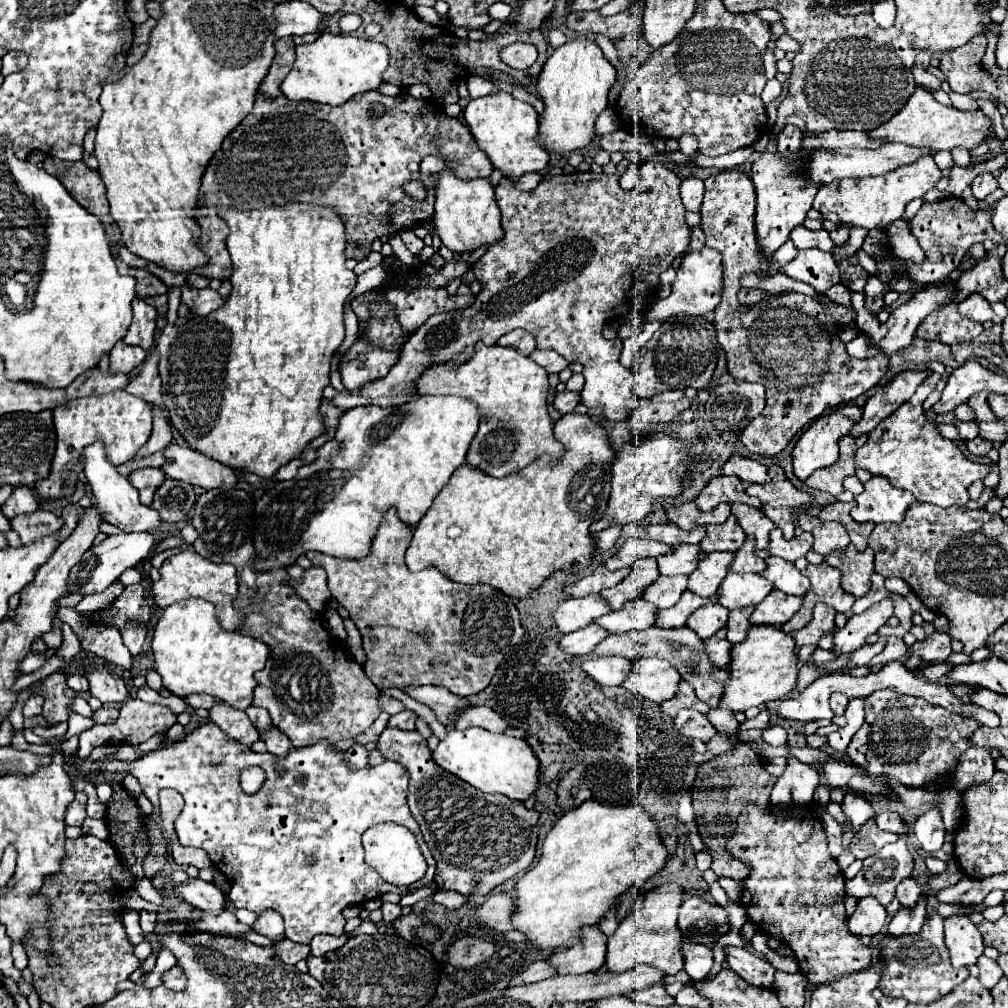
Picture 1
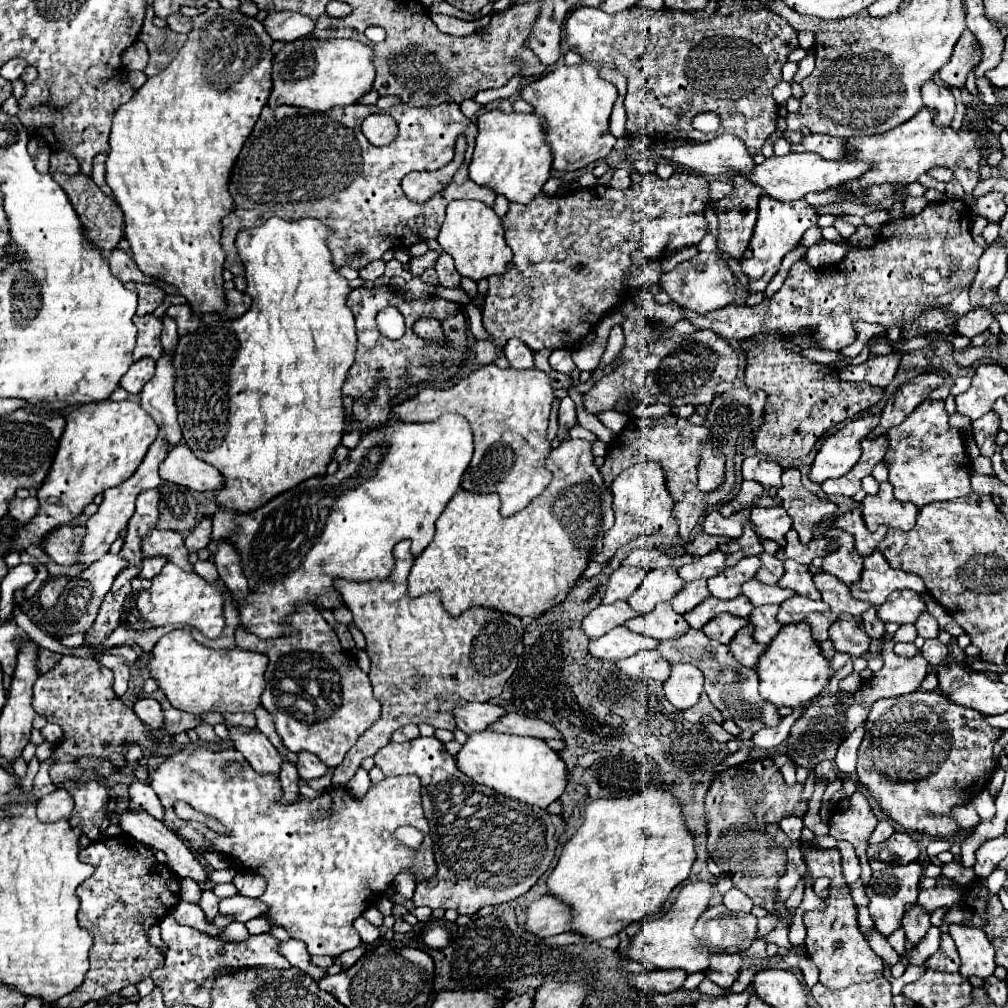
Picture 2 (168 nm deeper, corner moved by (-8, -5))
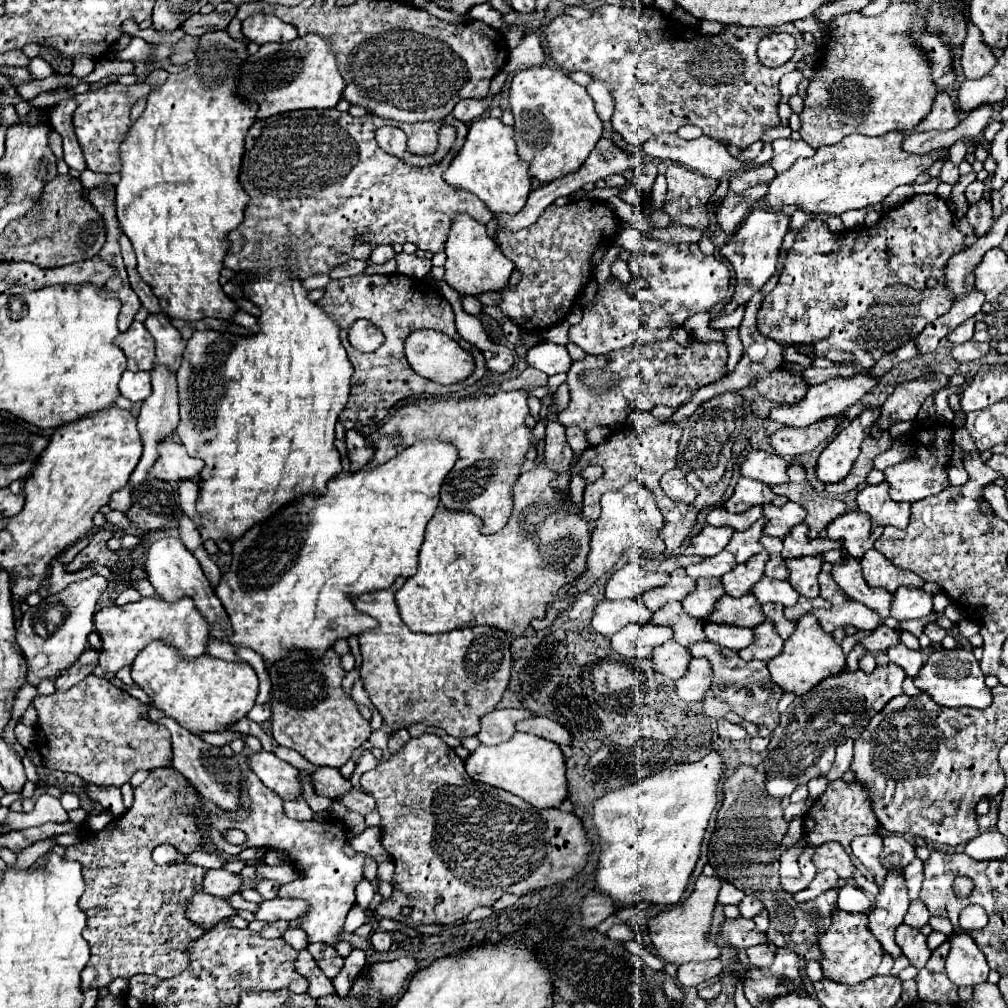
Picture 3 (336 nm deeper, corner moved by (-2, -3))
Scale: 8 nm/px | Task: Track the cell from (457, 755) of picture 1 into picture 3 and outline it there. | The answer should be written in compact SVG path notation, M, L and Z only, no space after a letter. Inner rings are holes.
M517 732L509 742L499 746L479 746L465 760L467 774L483 784L499 786L535 808L559 808L559 804L567 796L567 780L565 780L565 758L561 748L555 742L545 738L537 738L533 734Z

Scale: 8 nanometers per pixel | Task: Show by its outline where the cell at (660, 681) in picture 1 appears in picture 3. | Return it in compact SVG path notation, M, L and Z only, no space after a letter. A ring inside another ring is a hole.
M693 658L687 676L677 680L677 696L685 702L699 702L705 698L705 692L711 688L713 668L707 658Z

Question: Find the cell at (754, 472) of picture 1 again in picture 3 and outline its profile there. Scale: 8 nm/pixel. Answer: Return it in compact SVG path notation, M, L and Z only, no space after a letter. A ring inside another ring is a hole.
M753 450L741 464L741 476L775 486L789 480L787 466L789 462L777 454L769 454L765 450Z

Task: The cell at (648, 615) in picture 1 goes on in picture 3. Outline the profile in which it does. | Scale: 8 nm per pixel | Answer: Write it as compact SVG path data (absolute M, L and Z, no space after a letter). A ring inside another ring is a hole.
M671 602L671 604L665 604L663 610L655 612L651 616L651 622L653 624L659 624L659 626L669 626L673 628L675 632L675 640L683 646L691 646L695 642L701 642L705 640L705 632L703 632L703 626L705 626L705 620L703 618L693 618L689 616L681 602Z

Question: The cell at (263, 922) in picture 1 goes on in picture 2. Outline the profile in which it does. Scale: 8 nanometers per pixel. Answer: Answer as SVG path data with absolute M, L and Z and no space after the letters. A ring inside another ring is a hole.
M285 940L285 942L279 942L277 946L279 954L283 954L293 966L297 966L299 970L303 970L305 974L309 974L311 978L319 980L323 974L325 974L325 968L317 968L309 962L309 952L305 950L305 944L303 942L297 942L297 940Z

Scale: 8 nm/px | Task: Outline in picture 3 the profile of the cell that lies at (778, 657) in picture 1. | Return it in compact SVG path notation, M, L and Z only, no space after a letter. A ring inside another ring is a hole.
M805 614L799 618L797 630L791 634L791 638L785 640L783 652L767 662L767 668L775 680L785 692L795 692L795 694L805 694L813 686L817 686L821 680L843 672L845 668L845 654L841 646L833 640L831 634L823 632L819 620L815 614Z

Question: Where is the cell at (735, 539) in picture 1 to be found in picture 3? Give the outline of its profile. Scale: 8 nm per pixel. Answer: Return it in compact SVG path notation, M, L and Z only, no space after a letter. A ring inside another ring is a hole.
M761 518L761 520L757 520L749 530L735 532L733 538L729 540L727 550L731 550L731 554L737 556L737 562L739 562L739 564L747 562L751 556L755 556L755 554L759 554L759 552L763 550L759 538L761 538L761 534L763 534L763 526L765 526L765 524L767 524L767 520Z

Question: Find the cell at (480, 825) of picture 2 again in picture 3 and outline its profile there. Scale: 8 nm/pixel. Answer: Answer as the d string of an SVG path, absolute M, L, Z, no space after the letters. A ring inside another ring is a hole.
M435 734L411 738L403 752L391 754L389 760L363 774L361 784L377 800L383 834L381 842L395 864L393 894L371 910L375 922L391 918L411 928L421 924L449 924L451 920L465 918L473 908L491 906L503 894L525 896L545 886L565 882L585 868L591 854L591 842L583 822L575 814L537 810L507 790L489 788L471 780L465 772L465 762ZM405 906L411 908L409 916L401 914Z

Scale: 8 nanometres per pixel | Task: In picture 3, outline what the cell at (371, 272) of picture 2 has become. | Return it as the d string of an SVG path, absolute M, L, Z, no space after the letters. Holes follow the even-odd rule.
M347 260L345 264L335 266L335 268L329 272L329 276L331 276L331 278L355 276L355 274L361 274L365 268L367 268L367 262L365 262L365 260Z

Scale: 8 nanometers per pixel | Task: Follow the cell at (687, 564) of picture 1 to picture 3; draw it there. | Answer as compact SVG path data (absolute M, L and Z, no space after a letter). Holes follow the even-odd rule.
M723 550L719 556L705 558L703 562L693 564L693 566L687 566L685 570L687 570L687 574L689 574L691 578L697 580L697 578L711 578L711 576L721 578L723 574L727 574L727 572L733 570L735 566L737 566L735 556L733 556L731 552L727 552L727 550Z

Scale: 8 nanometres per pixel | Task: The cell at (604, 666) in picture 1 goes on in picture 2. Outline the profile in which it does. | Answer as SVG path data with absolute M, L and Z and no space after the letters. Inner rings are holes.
M643 650L629 658L615 660L613 664L621 674L629 676L631 680L665 682L665 678L669 676L669 662L665 662L657 654L657 650Z

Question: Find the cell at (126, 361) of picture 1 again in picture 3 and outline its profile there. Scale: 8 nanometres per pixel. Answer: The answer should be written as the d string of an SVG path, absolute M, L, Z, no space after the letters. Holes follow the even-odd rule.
M125 370L123 376L121 376L121 382L119 382L119 390L121 390L121 396L131 400L133 404L143 402L151 394L149 372L129 372L129 370Z

